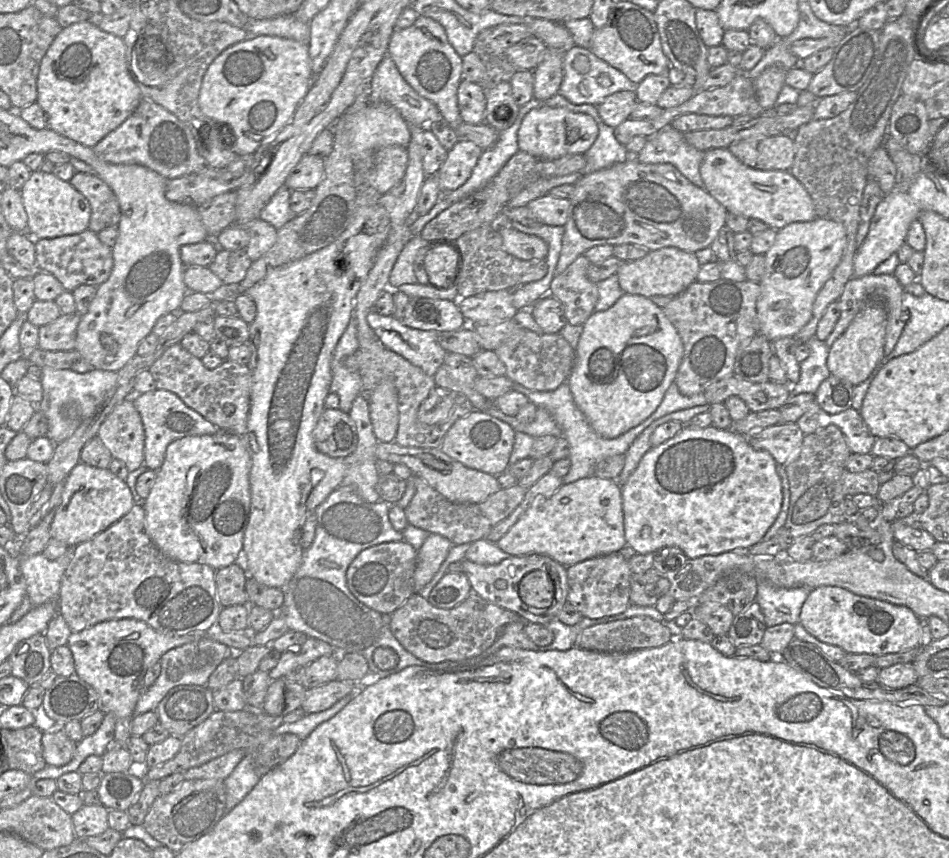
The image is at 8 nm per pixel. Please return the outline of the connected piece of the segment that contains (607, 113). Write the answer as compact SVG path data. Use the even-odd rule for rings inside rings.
M623 90L606 97L597 106L597 109L602 121L614 129L624 120L630 118L637 102L635 91Z

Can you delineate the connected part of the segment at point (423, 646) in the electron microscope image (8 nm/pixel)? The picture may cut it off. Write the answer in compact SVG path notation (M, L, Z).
M472 589L463 602L451 609L434 607L414 593L390 615L390 630L413 656L429 663L439 663L478 656L495 642L505 625L519 620L522 619L517 613L484 600Z

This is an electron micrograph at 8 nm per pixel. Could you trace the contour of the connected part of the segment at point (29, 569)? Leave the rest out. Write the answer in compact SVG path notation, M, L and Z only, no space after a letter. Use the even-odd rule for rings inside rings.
M73 548L56 560L47 559L42 553L19 557L21 573L25 579L27 596L36 607L50 600L57 600L65 570L73 558Z

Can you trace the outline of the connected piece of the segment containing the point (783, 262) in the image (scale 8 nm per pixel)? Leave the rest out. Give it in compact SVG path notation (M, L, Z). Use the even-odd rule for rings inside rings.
M817 217L813 221L809 222L793 222L788 224L784 228L777 231L776 239L773 246L765 253L765 271L761 281L759 282L761 287L761 294L757 300L757 316L759 321L759 333L765 336L769 341L774 341L782 337L794 337L810 320L812 316L812 310L814 301L817 294L822 289L826 281L831 277L833 271L839 264L844 249L846 246L846 230L845 227L836 221Z

